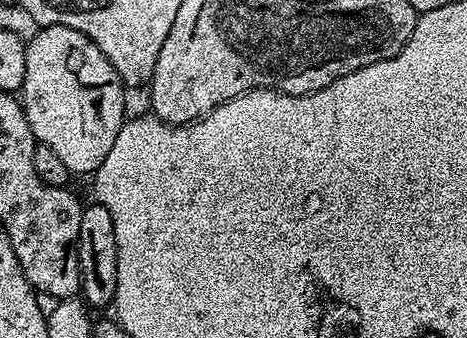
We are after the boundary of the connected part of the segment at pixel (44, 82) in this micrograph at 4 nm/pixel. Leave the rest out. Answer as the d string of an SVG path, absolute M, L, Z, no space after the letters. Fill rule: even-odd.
M43 26L35 38L27 41L24 84L20 91L22 111L32 128L35 143L52 148L52 152L60 156L60 164L64 164L71 175L93 175L104 156L108 156L108 148L112 148L127 117L125 92L118 69L87 34L81 34L76 28Z

